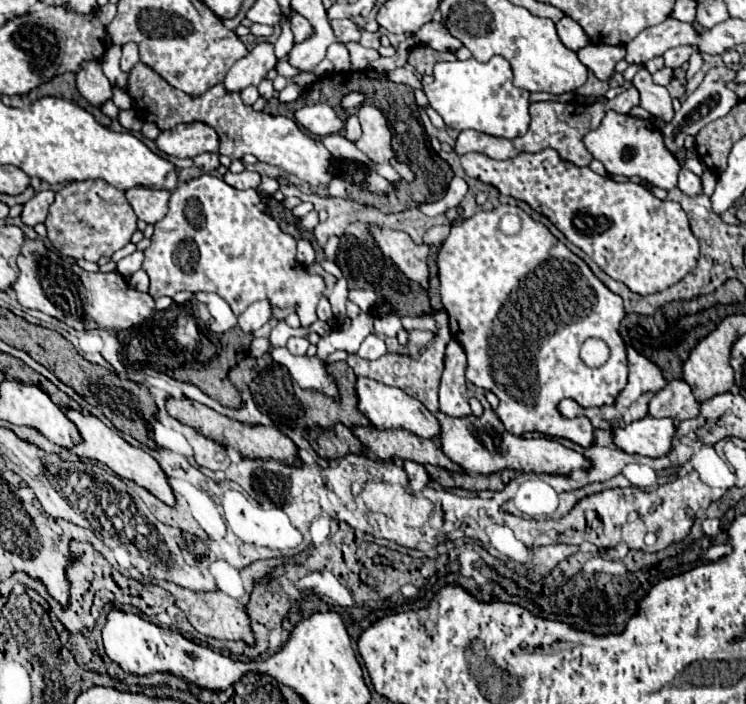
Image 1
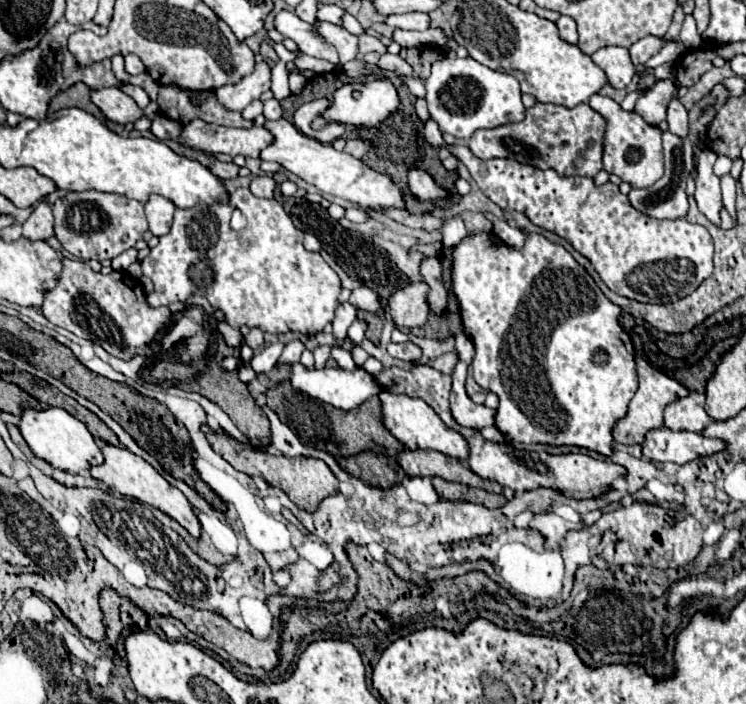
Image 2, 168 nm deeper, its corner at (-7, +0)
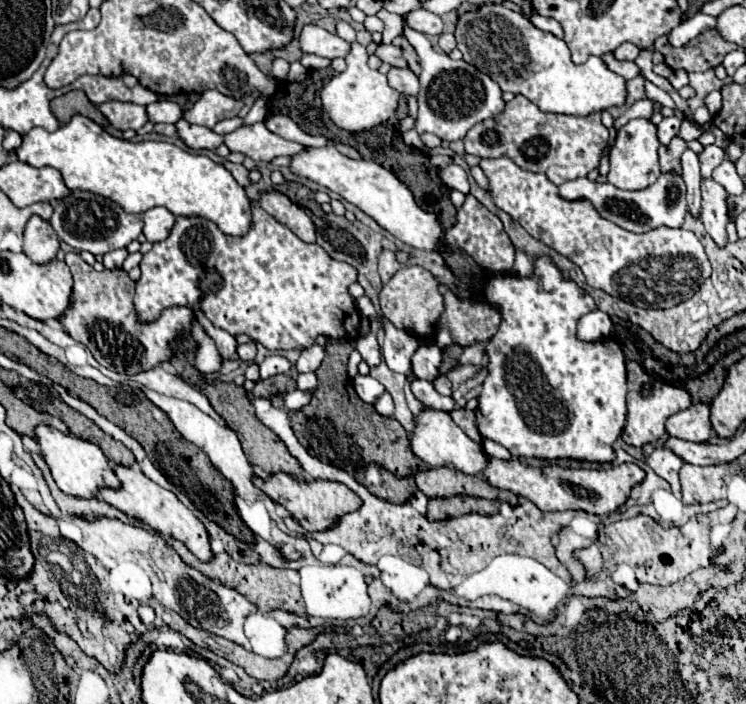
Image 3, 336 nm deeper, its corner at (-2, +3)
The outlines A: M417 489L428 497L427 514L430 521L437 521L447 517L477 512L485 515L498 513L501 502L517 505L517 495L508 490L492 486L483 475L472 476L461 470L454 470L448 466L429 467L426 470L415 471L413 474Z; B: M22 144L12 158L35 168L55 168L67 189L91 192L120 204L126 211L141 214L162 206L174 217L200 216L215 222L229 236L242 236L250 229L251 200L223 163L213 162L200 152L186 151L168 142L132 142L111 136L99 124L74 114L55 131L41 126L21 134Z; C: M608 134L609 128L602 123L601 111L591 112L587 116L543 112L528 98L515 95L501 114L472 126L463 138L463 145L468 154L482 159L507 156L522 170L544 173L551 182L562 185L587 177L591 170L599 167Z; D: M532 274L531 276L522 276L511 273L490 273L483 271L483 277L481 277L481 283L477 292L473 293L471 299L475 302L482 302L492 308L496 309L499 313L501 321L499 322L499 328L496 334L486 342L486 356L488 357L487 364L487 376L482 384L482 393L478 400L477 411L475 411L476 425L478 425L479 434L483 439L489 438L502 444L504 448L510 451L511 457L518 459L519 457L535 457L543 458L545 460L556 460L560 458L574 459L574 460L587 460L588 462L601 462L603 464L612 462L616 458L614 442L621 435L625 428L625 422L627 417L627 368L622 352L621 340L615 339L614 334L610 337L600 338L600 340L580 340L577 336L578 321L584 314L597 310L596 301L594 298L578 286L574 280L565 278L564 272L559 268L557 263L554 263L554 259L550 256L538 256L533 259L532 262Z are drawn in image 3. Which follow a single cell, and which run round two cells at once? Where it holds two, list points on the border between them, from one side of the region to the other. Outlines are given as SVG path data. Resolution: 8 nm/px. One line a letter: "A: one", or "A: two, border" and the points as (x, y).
A: two, border (428, 498), (459, 493), (476, 497), (497, 498), (501, 501)
B: one
C: one
D: one

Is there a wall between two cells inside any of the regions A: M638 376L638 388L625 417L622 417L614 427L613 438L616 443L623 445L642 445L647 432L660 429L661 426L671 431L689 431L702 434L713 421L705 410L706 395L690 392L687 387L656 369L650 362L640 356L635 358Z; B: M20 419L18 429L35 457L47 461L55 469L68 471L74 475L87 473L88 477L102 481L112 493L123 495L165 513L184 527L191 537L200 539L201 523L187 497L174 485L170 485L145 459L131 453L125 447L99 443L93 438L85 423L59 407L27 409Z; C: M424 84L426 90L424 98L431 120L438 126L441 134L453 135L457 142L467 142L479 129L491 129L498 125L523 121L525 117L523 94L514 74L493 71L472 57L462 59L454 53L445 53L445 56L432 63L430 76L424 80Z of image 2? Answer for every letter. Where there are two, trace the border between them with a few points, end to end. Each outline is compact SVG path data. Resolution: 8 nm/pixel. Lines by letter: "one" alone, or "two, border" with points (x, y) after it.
A: two, border (690, 393), (672, 401), (663, 410), (664, 425)
B: two, border (101, 443), (99, 448), (103, 455), (102, 463), (92, 466), (86, 472)
C: one

